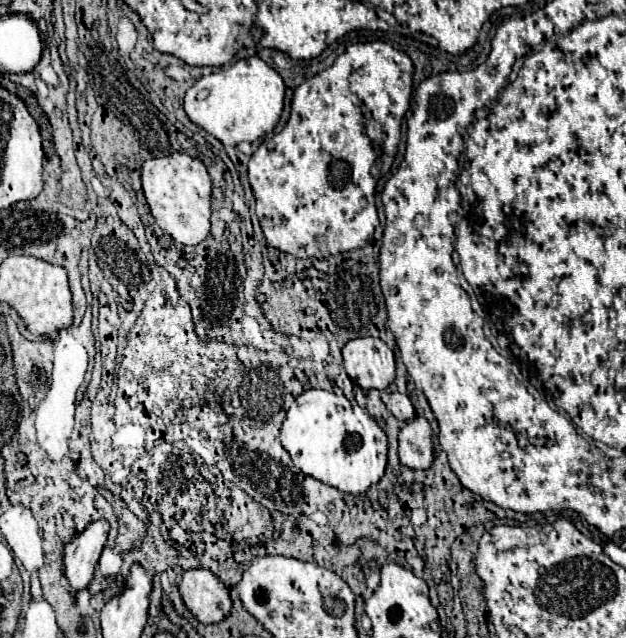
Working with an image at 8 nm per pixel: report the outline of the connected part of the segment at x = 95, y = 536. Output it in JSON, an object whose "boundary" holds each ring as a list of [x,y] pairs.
{"boundary":[[[97,519],[65,545],[65,577],[73,591],[85,589],[93,579],[107,535],[109,523],[105,519]]]}

